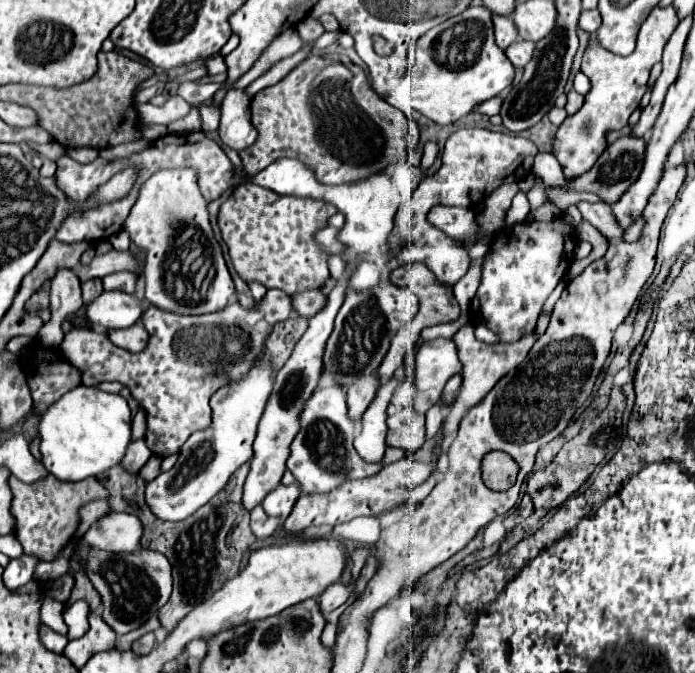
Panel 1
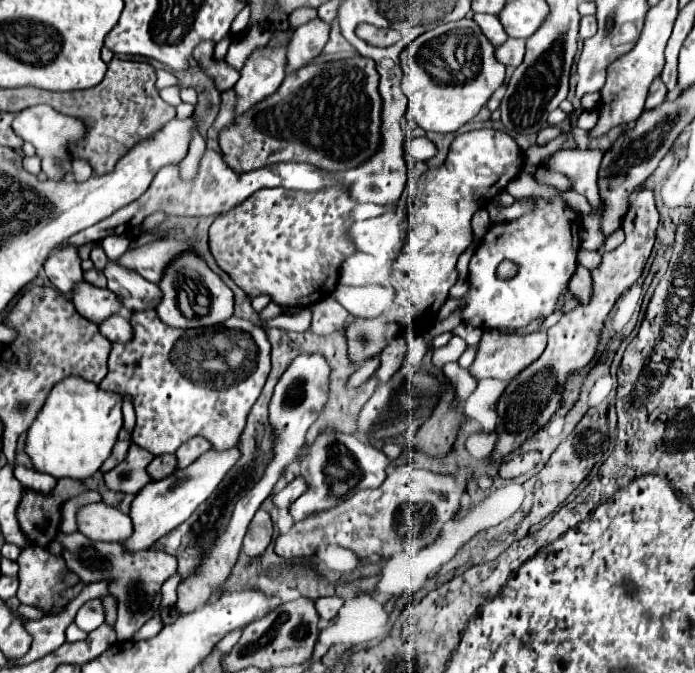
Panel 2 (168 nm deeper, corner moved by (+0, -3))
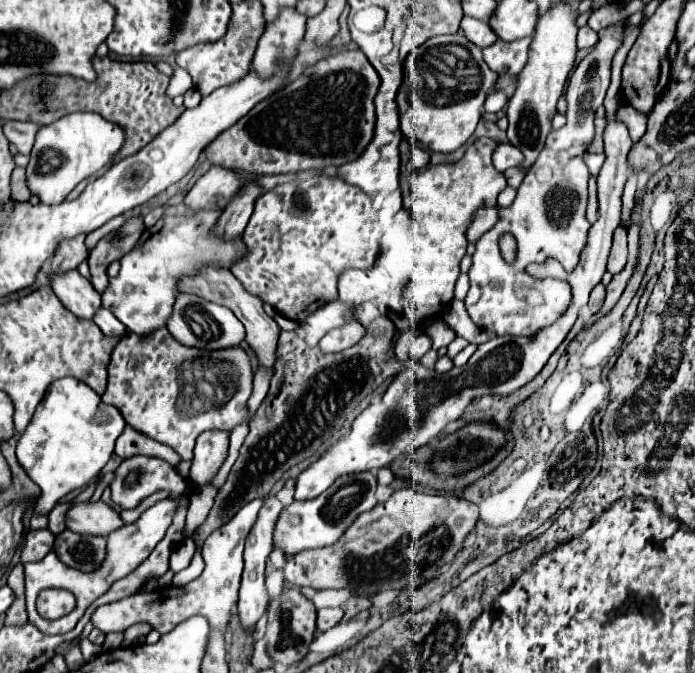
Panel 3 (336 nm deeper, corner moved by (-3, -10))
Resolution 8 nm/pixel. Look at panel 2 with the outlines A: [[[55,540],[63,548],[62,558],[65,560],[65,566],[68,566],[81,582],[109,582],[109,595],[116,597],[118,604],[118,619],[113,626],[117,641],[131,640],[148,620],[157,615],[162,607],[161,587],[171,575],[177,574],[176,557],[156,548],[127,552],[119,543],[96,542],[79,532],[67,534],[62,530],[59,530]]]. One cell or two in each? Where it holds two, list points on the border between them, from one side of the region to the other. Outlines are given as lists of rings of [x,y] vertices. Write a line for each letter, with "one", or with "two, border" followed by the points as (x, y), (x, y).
A: one

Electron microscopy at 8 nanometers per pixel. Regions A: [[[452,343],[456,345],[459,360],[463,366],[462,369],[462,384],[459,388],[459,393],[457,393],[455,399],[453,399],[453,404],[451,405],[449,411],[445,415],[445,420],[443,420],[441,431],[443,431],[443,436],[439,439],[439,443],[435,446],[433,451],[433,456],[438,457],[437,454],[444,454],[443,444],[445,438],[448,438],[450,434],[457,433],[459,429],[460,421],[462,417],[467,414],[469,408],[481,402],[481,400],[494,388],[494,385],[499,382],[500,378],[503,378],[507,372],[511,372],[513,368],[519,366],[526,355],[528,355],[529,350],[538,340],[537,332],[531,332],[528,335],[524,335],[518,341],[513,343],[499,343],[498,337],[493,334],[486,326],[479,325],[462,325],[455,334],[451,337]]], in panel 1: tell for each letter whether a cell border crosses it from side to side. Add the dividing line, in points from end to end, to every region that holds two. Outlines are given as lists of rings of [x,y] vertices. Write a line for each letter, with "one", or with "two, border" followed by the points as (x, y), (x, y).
A: two, border (474, 326), (473, 333), (479, 339), (488, 343), (498, 343)

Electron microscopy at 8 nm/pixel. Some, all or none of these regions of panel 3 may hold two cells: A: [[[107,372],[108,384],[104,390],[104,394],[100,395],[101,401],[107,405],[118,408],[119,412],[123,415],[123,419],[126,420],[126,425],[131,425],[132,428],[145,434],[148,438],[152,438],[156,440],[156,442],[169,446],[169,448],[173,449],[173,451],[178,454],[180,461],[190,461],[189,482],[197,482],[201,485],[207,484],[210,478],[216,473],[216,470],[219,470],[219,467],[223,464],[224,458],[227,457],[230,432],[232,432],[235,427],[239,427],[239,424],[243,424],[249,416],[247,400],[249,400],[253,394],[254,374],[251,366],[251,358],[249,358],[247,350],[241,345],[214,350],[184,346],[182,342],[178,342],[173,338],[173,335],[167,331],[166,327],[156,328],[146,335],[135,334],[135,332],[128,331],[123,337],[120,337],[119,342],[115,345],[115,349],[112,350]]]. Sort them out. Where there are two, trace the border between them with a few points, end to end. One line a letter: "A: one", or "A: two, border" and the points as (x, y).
A: two, border (229, 433), (218, 429), (203, 431), (195, 439), (190, 460)

